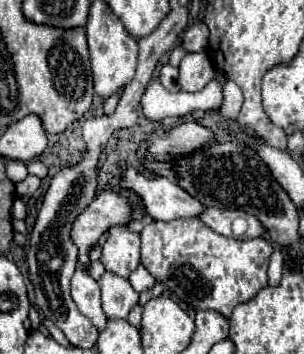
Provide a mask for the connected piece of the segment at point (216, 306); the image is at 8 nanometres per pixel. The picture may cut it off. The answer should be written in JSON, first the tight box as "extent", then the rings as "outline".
{"extent":[140,218,272,318],"outline":[[[198,218],[152,222],[142,228],[140,238],[142,264],[148,272],[196,310],[216,310],[230,318],[238,304],[248,302],[268,284],[266,272],[272,244],[266,238],[226,238],[204,226]]]}

